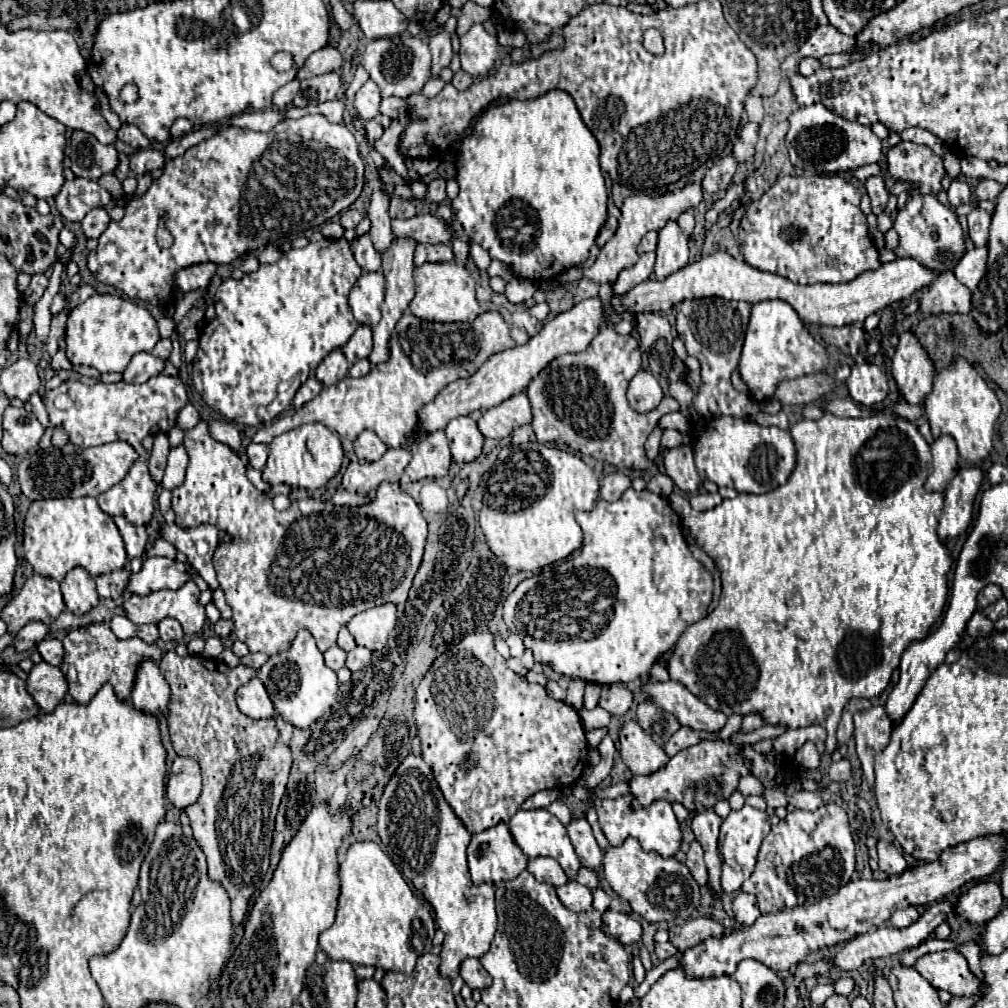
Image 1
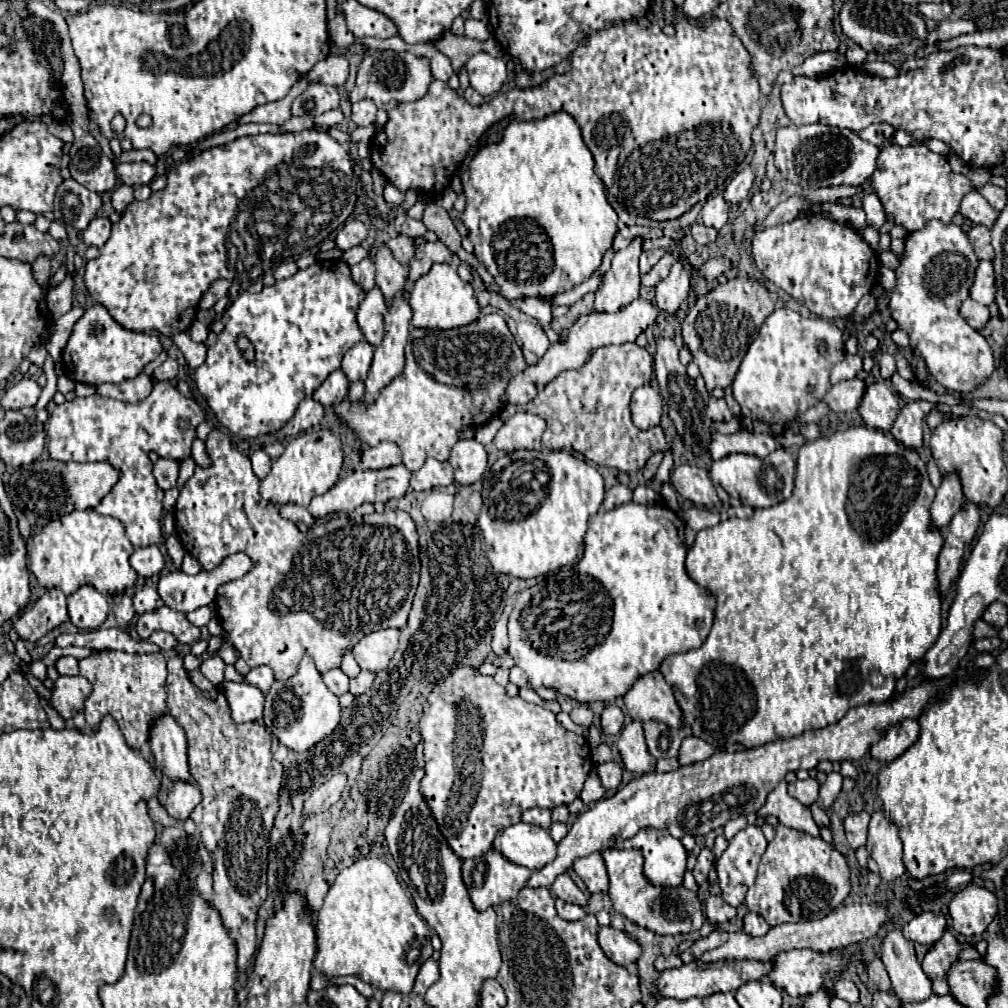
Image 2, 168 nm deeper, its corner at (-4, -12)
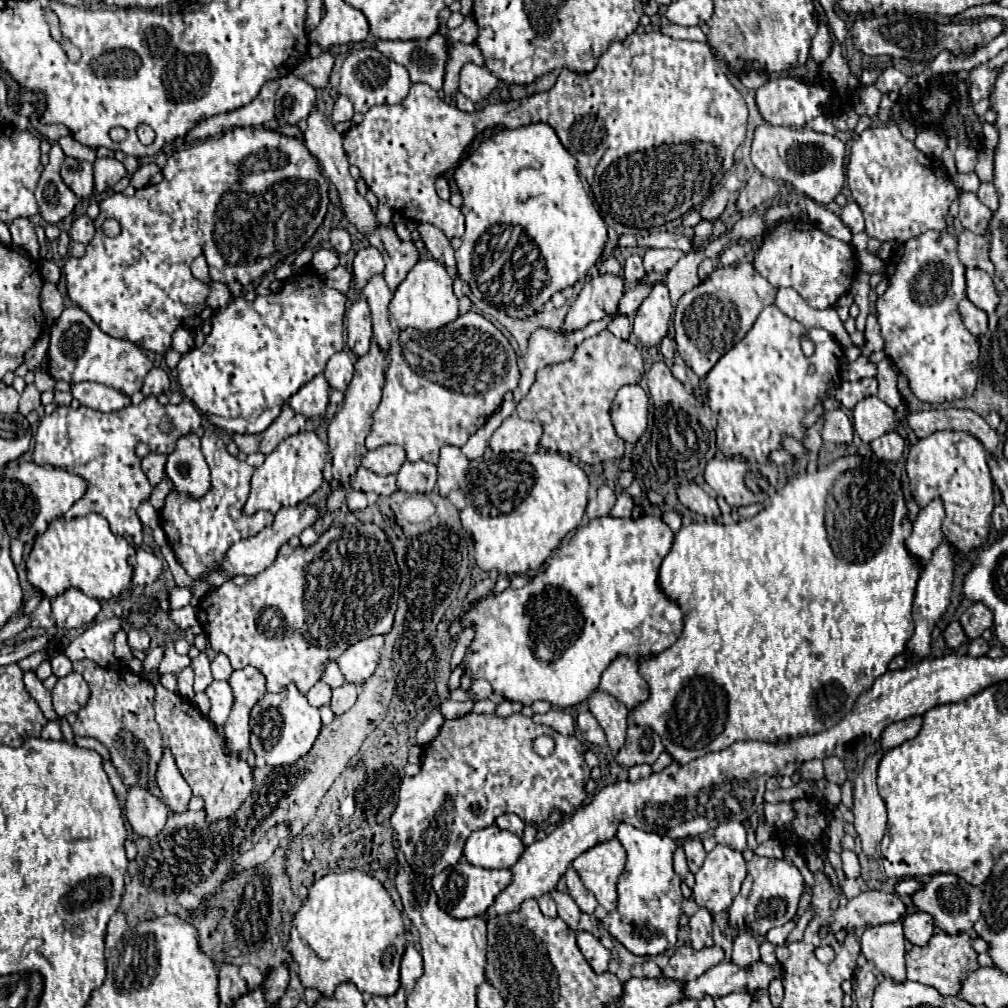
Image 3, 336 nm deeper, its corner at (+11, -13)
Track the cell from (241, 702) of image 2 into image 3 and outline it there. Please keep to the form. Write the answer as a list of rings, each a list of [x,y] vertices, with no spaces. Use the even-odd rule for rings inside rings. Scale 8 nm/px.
[[[213,682],[209,688],[207,688],[207,696],[211,700],[211,712],[209,716],[213,718],[215,726],[221,726],[229,712],[231,712],[231,706],[233,706],[233,692],[229,688],[227,682]]]

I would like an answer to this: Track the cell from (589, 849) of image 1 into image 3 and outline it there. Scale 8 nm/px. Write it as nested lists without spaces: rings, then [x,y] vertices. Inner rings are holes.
[[[569,868],[565,872],[565,880],[567,880],[567,888],[569,888],[569,896],[577,902],[577,906],[581,908],[581,912],[585,914],[593,914],[597,908],[597,900],[595,896],[581,884],[577,872],[573,872],[573,868]]]

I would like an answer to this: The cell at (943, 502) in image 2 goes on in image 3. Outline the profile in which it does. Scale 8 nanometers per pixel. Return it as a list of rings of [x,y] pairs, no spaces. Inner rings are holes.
[[[933,500],[927,508],[923,508],[917,514],[917,520],[913,524],[913,532],[905,540],[909,554],[921,566],[931,560],[935,548],[943,542],[943,532],[941,532],[943,518],[945,518],[945,510],[943,510],[941,500]]]

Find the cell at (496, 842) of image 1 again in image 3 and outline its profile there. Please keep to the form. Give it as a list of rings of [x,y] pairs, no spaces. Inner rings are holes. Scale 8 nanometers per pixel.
[[[459,860],[453,868],[447,868],[445,872],[433,876],[431,886],[433,892],[437,894],[439,908],[449,916],[463,920],[463,918],[483,916],[485,910],[493,904],[495,896],[509,886],[511,878],[513,878],[511,870],[487,870],[487,868],[477,868],[465,860]]]

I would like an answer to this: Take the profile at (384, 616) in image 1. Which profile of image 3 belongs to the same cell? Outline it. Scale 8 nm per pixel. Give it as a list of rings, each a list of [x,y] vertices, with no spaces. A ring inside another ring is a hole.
[[[371,636],[349,646],[337,660],[343,676],[351,684],[363,684],[379,664],[383,636]]]

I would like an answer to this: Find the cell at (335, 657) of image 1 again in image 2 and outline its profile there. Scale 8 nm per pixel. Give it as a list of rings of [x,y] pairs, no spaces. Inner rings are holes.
[[[340,667],[330,669],[328,673],[324,673],[322,679],[324,679],[326,687],[328,687],[334,695],[342,695],[342,693],[348,691],[348,677],[346,677],[346,673],[344,673]]]

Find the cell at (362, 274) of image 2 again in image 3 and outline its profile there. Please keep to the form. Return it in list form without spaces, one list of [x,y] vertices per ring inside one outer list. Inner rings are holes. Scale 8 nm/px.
[[[339,264],[337,268],[325,274],[325,284],[329,284],[329,288],[339,290],[341,294],[347,294],[351,288],[351,272]]]

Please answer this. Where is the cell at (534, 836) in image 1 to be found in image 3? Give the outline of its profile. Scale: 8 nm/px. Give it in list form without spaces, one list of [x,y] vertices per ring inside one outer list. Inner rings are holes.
[[[489,826],[475,830],[463,848],[463,858],[481,868],[511,868],[525,850],[519,836]]]

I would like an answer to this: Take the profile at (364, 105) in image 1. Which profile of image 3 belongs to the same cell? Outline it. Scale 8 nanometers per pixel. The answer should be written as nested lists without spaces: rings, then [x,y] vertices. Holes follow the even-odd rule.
[[[347,96],[337,98],[331,118],[333,118],[333,122],[347,122],[347,120],[353,118],[353,104],[351,104],[351,100]]]

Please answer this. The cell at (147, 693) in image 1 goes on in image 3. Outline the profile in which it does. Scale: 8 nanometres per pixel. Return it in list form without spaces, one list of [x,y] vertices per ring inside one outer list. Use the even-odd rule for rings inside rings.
[[[165,750],[165,756],[161,758],[161,768],[157,770],[157,786],[159,786],[163,800],[171,812],[179,814],[179,812],[187,810],[187,804],[193,794],[191,794],[189,784],[177,770],[175,760],[169,750]]]

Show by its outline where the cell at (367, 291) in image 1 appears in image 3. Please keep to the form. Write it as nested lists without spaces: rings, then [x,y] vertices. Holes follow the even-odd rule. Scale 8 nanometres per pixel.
[[[361,296],[347,312],[347,344],[355,356],[365,356],[371,344],[371,314],[369,304]]]

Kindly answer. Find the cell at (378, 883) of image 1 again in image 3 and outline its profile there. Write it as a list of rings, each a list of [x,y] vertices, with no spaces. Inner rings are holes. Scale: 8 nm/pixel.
[[[357,868],[333,872],[315,880],[301,910],[293,916],[293,928],[289,932],[289,942],[285,944],[299,966],[303,988],[317,988],[323,996],[333,996],[341,982],[353,982],[361,992],[371,996],[393,996],[399,988],[399,962],[405,946],[407,940],[401,912],[393,906],[383,884]]]

